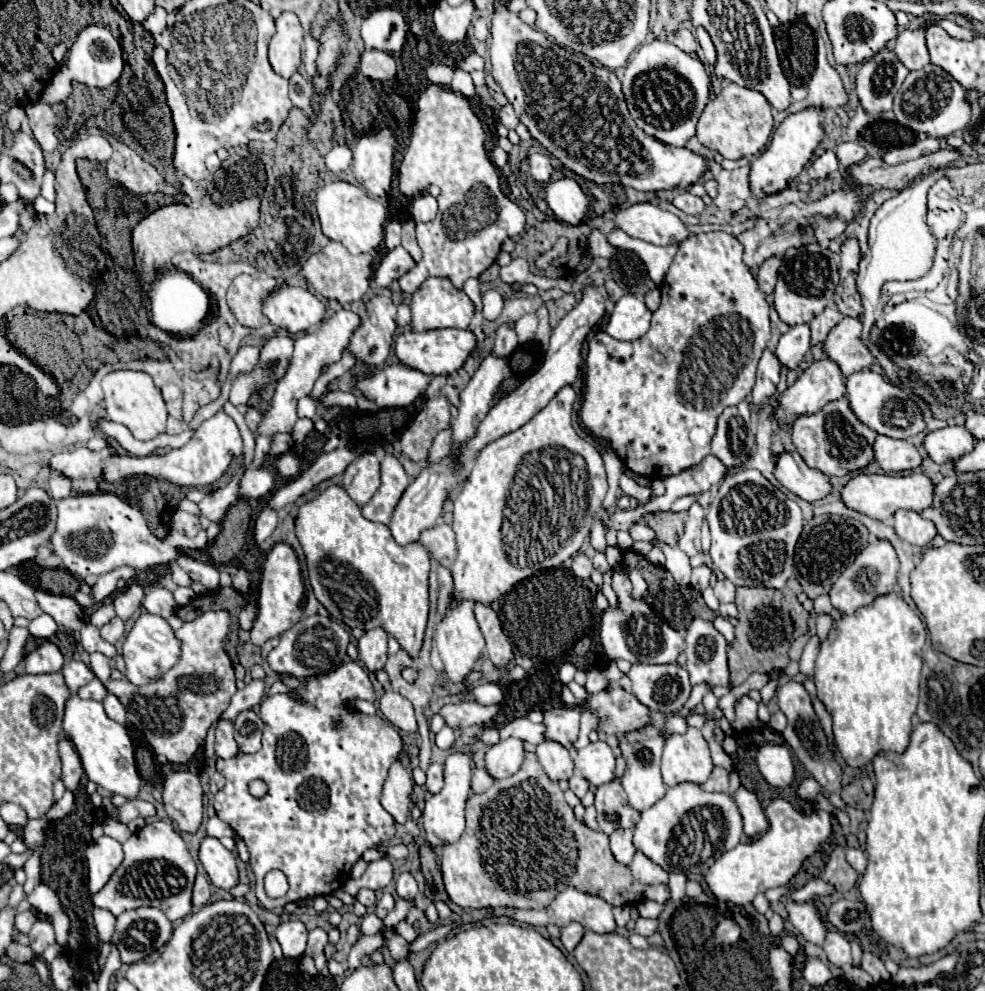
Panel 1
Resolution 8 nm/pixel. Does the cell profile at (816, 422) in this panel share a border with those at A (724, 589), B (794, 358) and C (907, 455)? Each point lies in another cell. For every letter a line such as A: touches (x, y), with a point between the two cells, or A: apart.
A: apart
B: apart
C: touches (873, 448)

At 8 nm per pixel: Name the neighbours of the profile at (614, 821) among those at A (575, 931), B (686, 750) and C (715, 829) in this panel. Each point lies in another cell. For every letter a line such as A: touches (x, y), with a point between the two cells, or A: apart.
A: apart
B: apart
C: touches (638, 821)

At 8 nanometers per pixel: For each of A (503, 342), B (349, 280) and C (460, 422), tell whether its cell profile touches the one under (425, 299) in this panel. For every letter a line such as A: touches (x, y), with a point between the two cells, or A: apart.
A: apart
B: apart
C: apart

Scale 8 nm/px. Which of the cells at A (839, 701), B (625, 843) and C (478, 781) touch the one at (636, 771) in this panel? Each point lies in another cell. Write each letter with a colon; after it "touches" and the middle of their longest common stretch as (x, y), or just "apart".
A: apart
B: apart
C: apart

